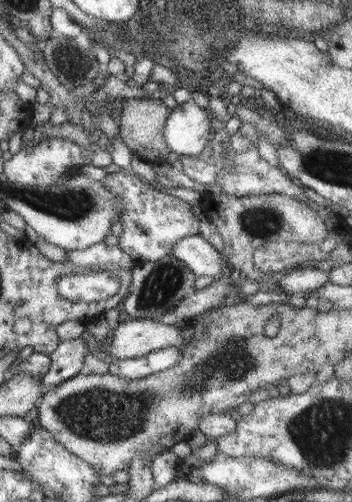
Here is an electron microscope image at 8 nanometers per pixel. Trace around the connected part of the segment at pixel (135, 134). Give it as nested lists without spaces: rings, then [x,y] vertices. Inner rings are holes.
[[[160,97],[154,98],[135,98],[125,100],[123,114],[121,114],[120,135],[131,151],[135,151],[144,161],[156,164],[167,161],[167,155],[171,151],[165,144],[163,134],[167,130],[169,120],[175,113],[163,103]]]

